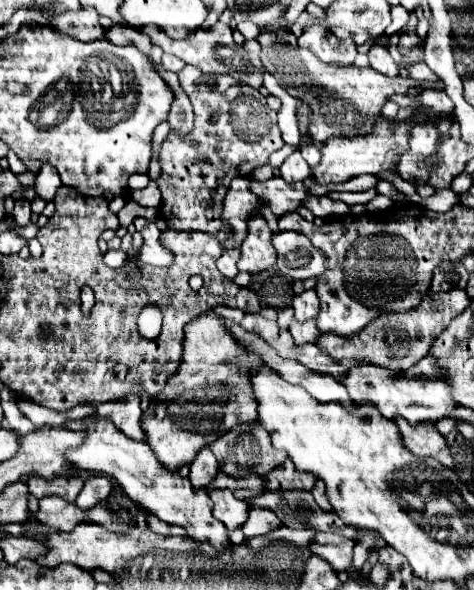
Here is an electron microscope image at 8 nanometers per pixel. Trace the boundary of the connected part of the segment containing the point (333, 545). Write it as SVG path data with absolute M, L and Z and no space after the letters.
M317 533L311 545L311 551L323 557L335 571L345 571L353 563L353 539L345 539L335 533Z

